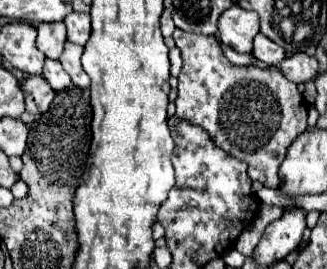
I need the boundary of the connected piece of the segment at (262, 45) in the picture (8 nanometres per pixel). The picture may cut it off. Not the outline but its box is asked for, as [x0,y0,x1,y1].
[253,33,285,65]

